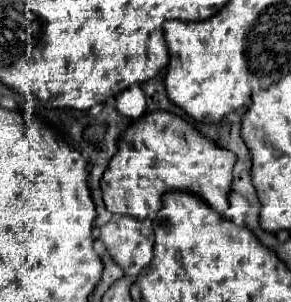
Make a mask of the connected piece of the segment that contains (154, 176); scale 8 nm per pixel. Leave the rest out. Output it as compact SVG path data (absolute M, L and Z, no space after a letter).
M155 110L135 120L121 136L119 150L101 178L103 200L109 212L143 220L157 216L165 192L181 188L195 192L213 210L223 212L229 208L235 162L237 156L233 152L217 146L181 116L167 110Z

